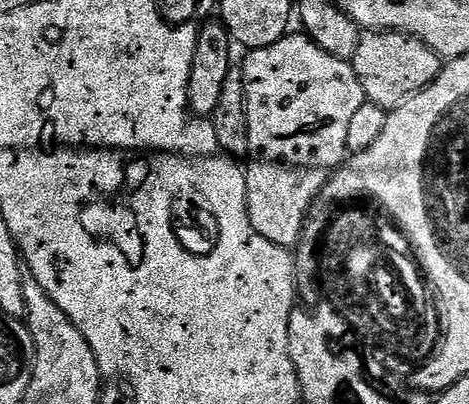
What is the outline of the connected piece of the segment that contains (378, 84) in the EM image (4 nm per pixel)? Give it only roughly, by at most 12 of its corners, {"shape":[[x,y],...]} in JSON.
{"shape":[[396,30],[362,33],[351,61],[366,99],[399,106],[441,55]]}

